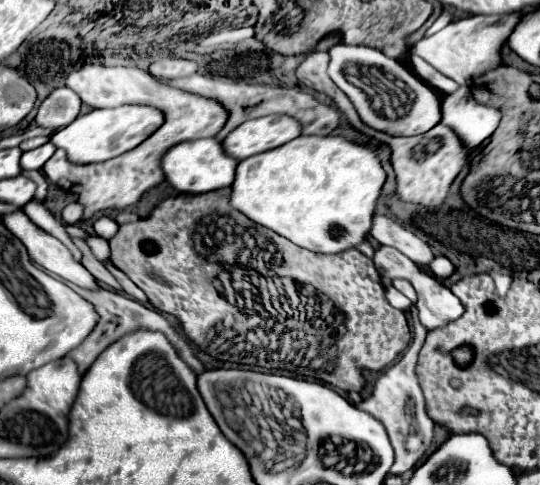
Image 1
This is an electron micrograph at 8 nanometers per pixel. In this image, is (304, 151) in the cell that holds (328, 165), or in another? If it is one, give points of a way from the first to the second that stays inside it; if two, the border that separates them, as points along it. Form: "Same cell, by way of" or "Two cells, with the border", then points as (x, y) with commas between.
Same cell, by way of (322, 163)

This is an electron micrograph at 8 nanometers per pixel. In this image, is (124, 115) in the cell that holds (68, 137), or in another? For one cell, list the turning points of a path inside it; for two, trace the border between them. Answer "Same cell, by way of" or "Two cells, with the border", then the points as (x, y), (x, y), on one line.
Same cell, by way of (117, 126)

